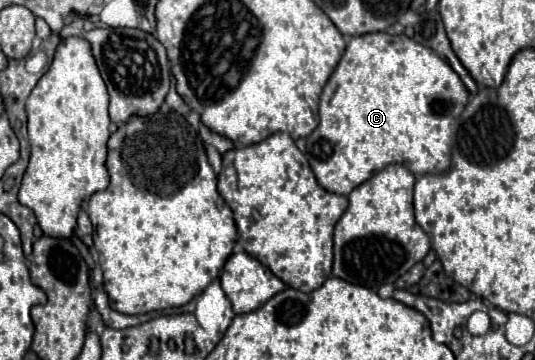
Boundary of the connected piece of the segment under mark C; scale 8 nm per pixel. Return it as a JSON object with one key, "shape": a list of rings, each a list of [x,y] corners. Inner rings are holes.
{"shape":[[[372,32],[354,36],[322,90],[320,124],[308,136],[306,144],[306,156],[318,184],[332,194],[348,196],[372,174],[394,162],[406,166],[416,176],[444,172],[451,164],[450,150],[457,134],[452,125],[466,102],[466,86],[434,50],[428,50],[404,34],[392,36],[388,32]]]}

